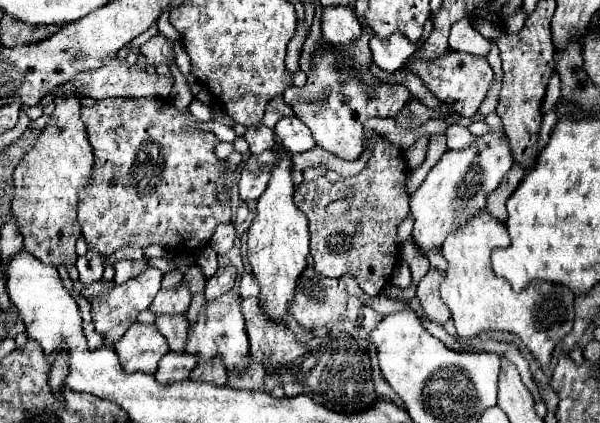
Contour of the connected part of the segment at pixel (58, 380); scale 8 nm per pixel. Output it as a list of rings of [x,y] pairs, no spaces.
[[[62,353],[62,355],[58,355],[58,361],[52,367],[52,371],[50,371],[50,387],[52,387],[54,393],[58,393],[58,389],[64,385],[66,371],[68,371],[68,367],[66,367],[66,355]]]

